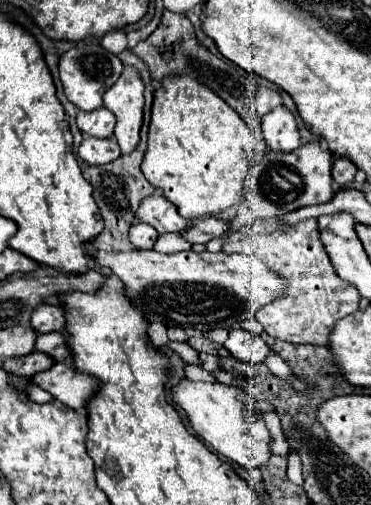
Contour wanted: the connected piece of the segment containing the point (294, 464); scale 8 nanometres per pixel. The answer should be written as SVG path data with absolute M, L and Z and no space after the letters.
M291 450L289 452L289 464L287 464L287 476L293 484L303 486L303 474L301 474L301 456L299 452Z

